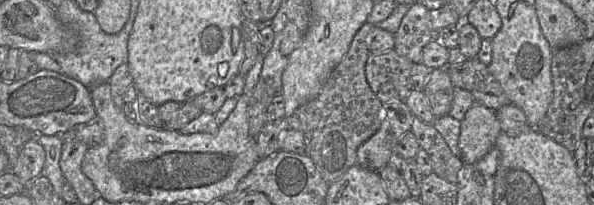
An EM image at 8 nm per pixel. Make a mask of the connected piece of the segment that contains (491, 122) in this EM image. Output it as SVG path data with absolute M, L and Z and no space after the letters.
M476 102L460 122L460 159L464 164L473 164L495 146L495 140L502 132L501 125L494 110Z

